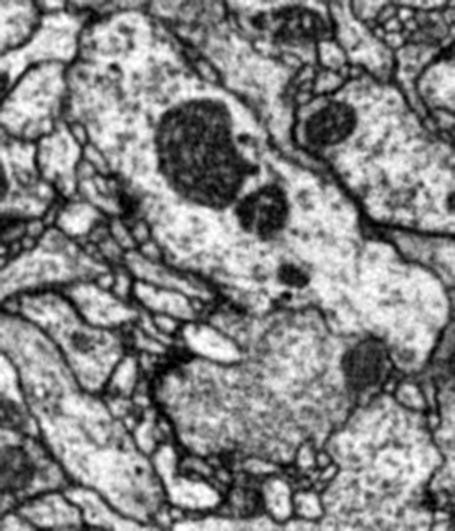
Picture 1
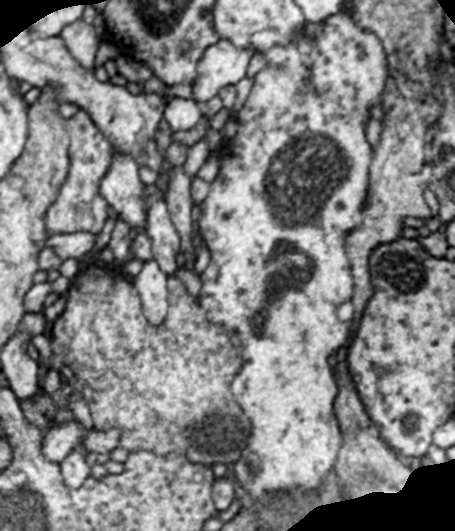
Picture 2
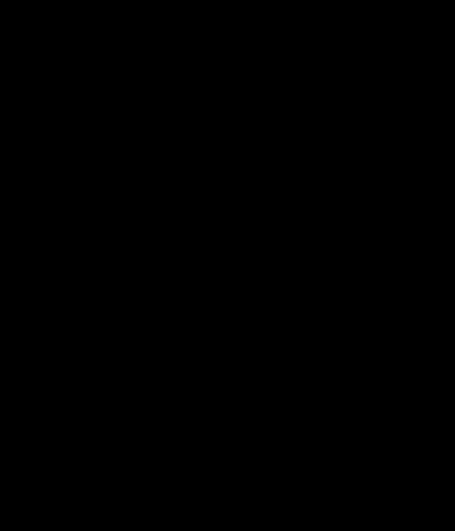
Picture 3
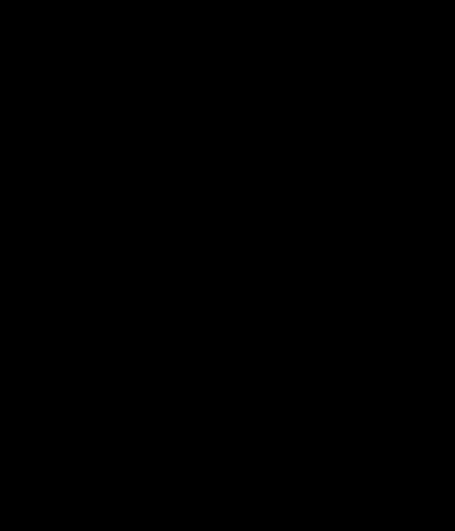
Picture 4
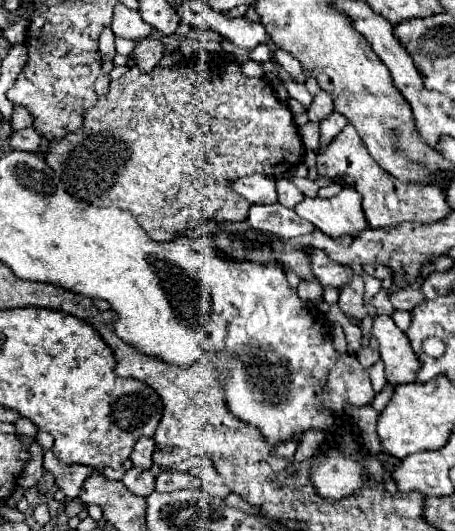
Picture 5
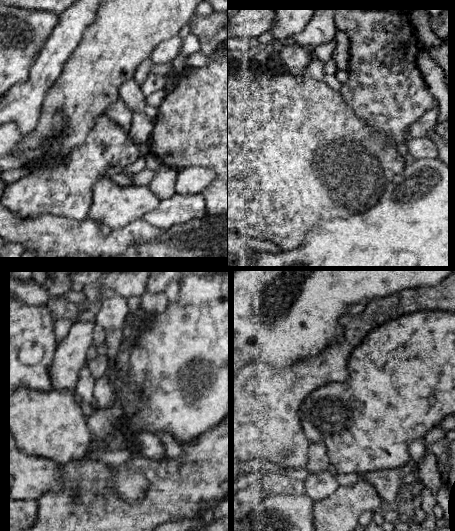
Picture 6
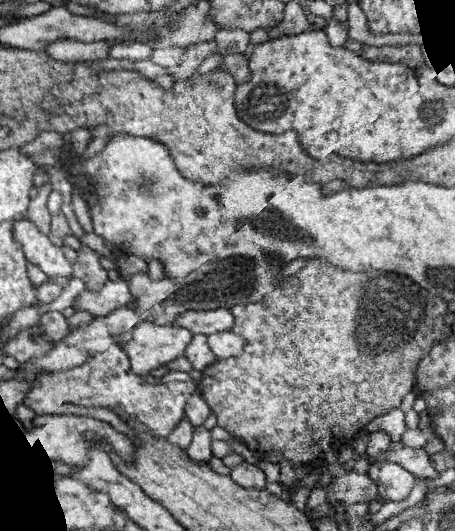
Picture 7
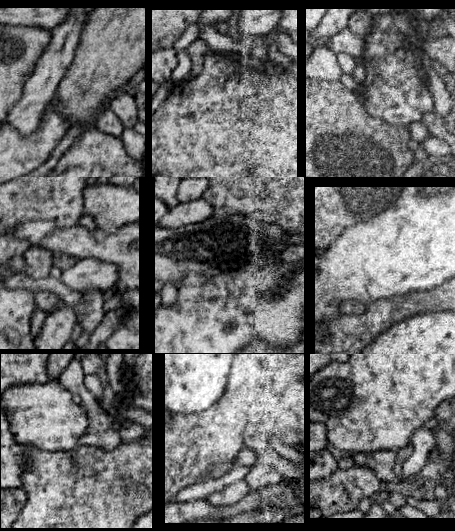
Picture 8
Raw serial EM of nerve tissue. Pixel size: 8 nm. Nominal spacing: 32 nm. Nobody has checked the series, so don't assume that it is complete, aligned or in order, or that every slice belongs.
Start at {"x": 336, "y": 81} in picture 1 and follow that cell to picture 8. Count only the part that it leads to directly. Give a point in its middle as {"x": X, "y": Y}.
{"x": 315, "y": 438}

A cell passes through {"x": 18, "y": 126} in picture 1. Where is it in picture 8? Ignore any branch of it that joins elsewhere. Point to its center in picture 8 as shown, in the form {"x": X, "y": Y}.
{"x": 44, "y": 416}

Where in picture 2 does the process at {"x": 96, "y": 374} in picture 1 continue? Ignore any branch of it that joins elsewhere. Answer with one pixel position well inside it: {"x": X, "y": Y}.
{"x": 80, "y": 205}

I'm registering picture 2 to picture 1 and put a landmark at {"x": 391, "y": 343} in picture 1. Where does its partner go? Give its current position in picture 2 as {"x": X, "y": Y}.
{"x": 256, "y": 444}

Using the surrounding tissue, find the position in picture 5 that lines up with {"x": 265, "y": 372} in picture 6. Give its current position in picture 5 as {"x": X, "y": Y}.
{"x": 195, "y": 367}

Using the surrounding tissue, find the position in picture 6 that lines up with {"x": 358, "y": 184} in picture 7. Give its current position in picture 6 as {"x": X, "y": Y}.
{"x": 376, "y": 300}

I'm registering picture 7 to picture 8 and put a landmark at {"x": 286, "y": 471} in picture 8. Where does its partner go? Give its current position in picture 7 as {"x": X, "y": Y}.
{"x": 194, "y": 54}

